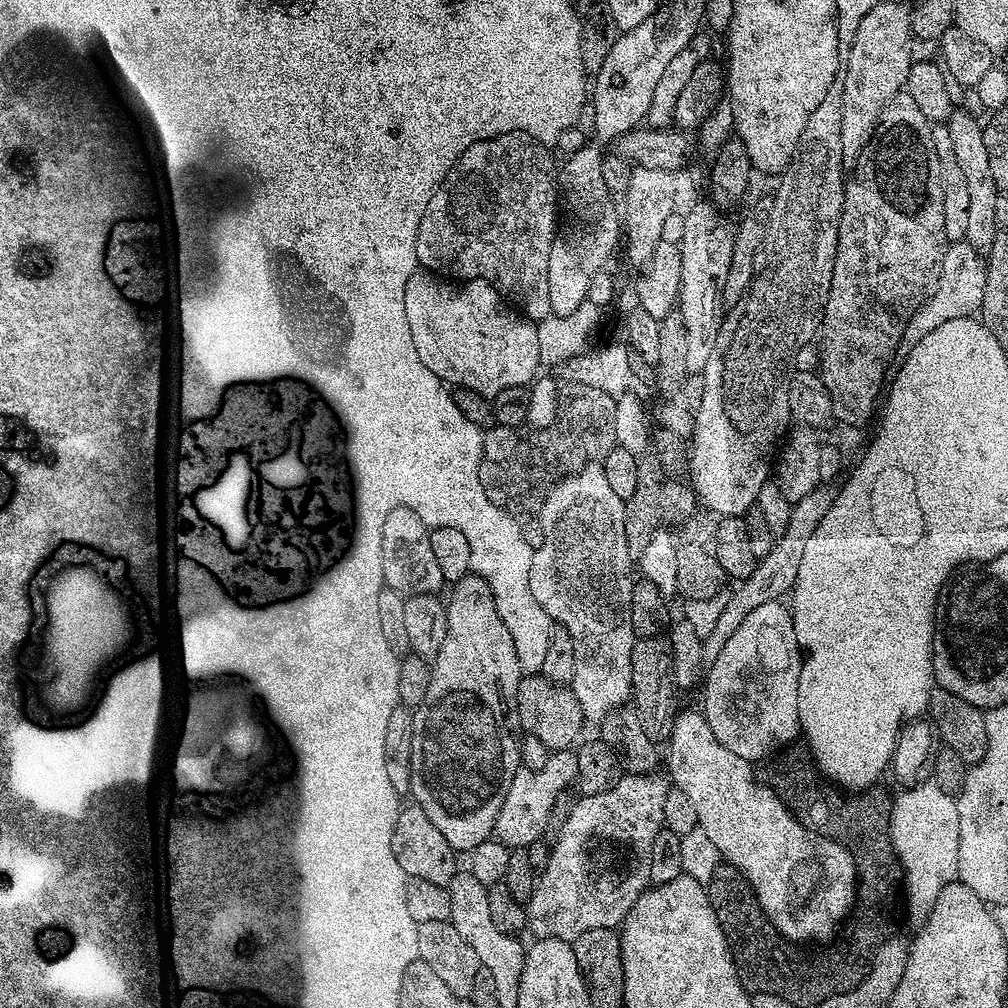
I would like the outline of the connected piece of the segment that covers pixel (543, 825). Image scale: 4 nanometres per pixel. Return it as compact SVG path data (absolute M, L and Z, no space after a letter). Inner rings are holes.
M556 750L551 753L542 770L521 770L509 782L500 801L500 812L496 815L495 839L508 849L526 848L528 844L543 837L548 828L548 819L556 808L556 799L576 784L578 758L572 750Z

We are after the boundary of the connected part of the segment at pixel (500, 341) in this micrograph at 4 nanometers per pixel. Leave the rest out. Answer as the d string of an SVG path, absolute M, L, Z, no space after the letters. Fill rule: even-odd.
M427 270L413 271L412 277L404 281L404 285L404 323L410 326L410 334L414 338L413 351L422 358L423 367L430 369L445 385L461 384L480 396L491 398L510 386L522 388L532 384L538 372L536 368L541 367L537 325L509 307L504 297L492 285L484 280L449 282Z

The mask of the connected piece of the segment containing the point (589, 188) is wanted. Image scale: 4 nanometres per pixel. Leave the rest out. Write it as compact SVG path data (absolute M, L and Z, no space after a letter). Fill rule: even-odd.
M585 142L574 155L567 157L558 168L558 192L562 197L562 208L568 211L572 219L572 229L563 236L557 235L552 241L550 250L550 306L554 316L570 316L578 306L587 301L590 278L605 267L607 260L611 258L612 251L622 240L622 216L618 211L617 201L606 190L606 182L602 179L602 162L605 153L592 142Z

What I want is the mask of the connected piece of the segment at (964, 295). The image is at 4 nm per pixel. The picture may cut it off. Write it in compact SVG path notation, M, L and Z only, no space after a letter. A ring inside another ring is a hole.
M967 239L949 243L948 249L944 251L938 290L934 290L934 294L930 294L926 303L912 315L910 322L906 322L900 352L907 354L914 350L914 346L918 346L918 342L922 342L926 334L938 330L942 322L950 322L954 318L975 317L982 306L982 294L986 294L987 273L985 257L974 246L970 246Z

